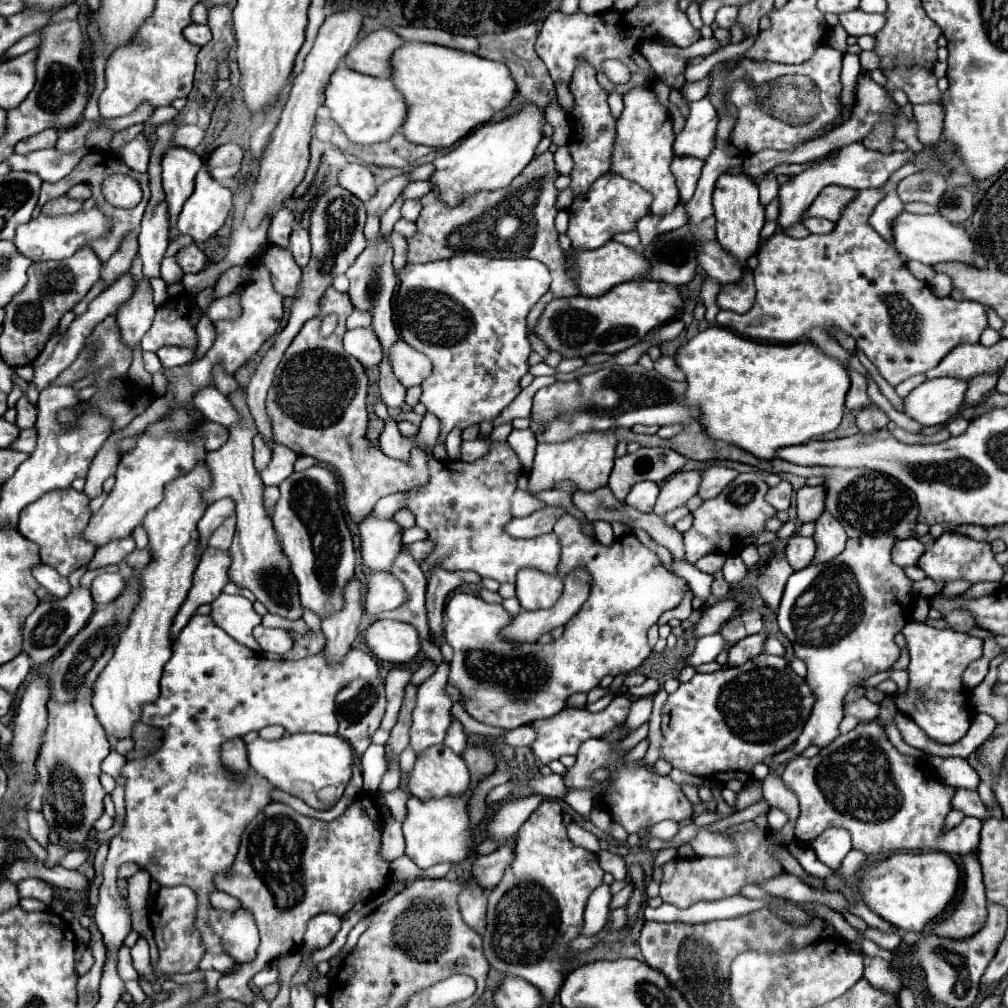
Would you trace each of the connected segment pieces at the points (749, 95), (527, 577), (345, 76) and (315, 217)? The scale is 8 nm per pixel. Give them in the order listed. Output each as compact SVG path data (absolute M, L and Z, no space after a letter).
M818 45L816 51L814 51L814 55L812 55L808 61L798 63L798 65L784 65L784 63L772 63L772 61L752 61L752 59L738 59L736 65L734 65L732 69L728 69L726 63L718 63L718 65L714 65L712 71L710 71L710 87L708 87L706 97L712 101L712 105L714 105L716 111L718 111L718 85L722 85L724 95L726 95L726 101L732 103L732 105L738 109L738 113L736 113L736 123L734 123L734 129L732 129L732 133L730 133L730 143L738 149L740 154L752 155L752 153L758 153L758 151L762 151L762 149L780 149L780 151L786 151L786 149L798 147L800 143L804 143L804 141L808 141L808 139L814 139L814 137L818 135L818 131L822 131L830 121L834 121L834 119L840 115L840 99L838 99L840 89L842 89L842 85L840 85L840 69L842 69L842 53L836 51L836 49L832 49L832 47L828 47L828 45Z
M522 569L516 579L516 597L526 611L550 609L562 595L562 579L538 573L534 569Z
M338 67L326 89L326 107L332 111L332 119L342 127L350 141L358 145L384 143L396 135L408 115L408 103L404 95L394 87L390 79L362 75L348 67Z
M334 185L330 187L316 203L312 215L310 215L310 243L312 243L312 259L310 263L302 269L302 283L300 283L300 289L298 289L298 297L294 297L294 303L292 303L292 311L290 311L290 319L288 319L288 325L276 335L272 347L266 351L264 359L258 363L248 387L246 387L246 401L248 401L248 407L250 407L250 413L258 425L258 431L264 435L266 443L270 445L272 441L272 425L270 425L270 419L266 415L266 393L270 389L270 383L274 379L274 371L286 351L286 347L292 343L292 339L298 335L298 331L302 329L302 325L312 319L312 317L318 317L320 315L320 297L322 293L326 291L326 287L332 285L332 279L336 275L342 275L346 273L346 269L354 263L354 259L358 257L358 253L362 253L362 249L366 247L366 239L364 239L364 223L366 223L366 209L364 209L364 203L354 197L350 191L342 189L340 185Z

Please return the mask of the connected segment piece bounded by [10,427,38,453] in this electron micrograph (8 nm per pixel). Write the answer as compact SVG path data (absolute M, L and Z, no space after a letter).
M32 427L32 429L22 429L18 441L14 441L14 445L12 445L10 449L18 449L18 451L24 451L24 453L30 453L30 451L34 451L36 437L38 437L36 427Z

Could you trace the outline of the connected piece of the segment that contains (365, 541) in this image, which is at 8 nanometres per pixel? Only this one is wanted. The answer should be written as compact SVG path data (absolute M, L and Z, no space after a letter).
M370 513L360 523L362 559L374 571L388 571L402 545L402 527L390 517L382 519Z

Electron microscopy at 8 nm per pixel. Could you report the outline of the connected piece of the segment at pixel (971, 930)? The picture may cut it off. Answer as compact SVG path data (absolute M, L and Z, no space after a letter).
M964 857L964 873L966 873L966 887L964 897L954 909L954 913L932 927L938 937L948 939L968 939L984 927L986 921L986 893L982 883L982 869L976 857Z

